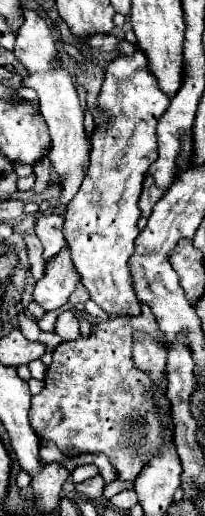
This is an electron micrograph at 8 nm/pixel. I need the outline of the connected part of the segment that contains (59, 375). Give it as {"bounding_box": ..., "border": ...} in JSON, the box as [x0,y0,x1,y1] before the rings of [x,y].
{"bounding_box":[31,303,173,481],"border":[[[147,303],[141,305],[141,315],[137,319],[115,317],[103,321],[85,311],[79,311],[75,315],[91,323],[91,333],[89,337],[63,341],[55,347],[53,363],[47,367],[45,387],[31,399],[31,425],[41,439],[53,441],[63,455],[77,457],[81,453],[103,453],[115,467],[119,481],[135,481],[149,459],[159,455],[165,445],[173,445],[173,435],[167,435],[167,431],[173,431],[173,419],[169,417],[171,427],[167,427],[167,421],[155,407],[157,385],[149,379],[149,375],[145,375],[145,371],[141,371],[133,363],[133,333],[153,335],[161,345],[165,345],[165,333],[159,331],[157,319]]]}

